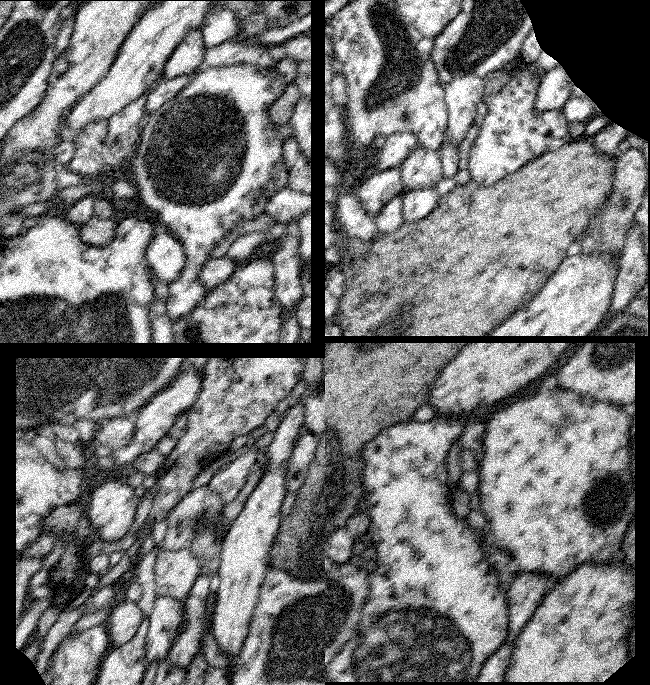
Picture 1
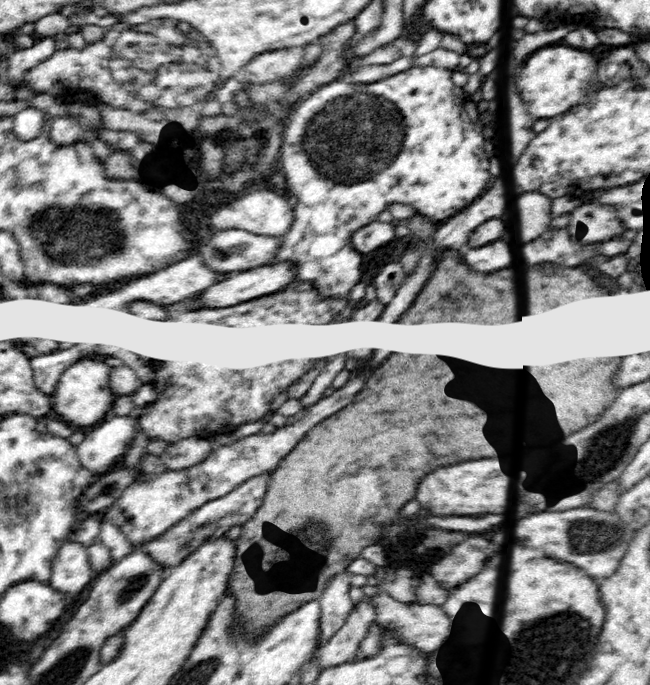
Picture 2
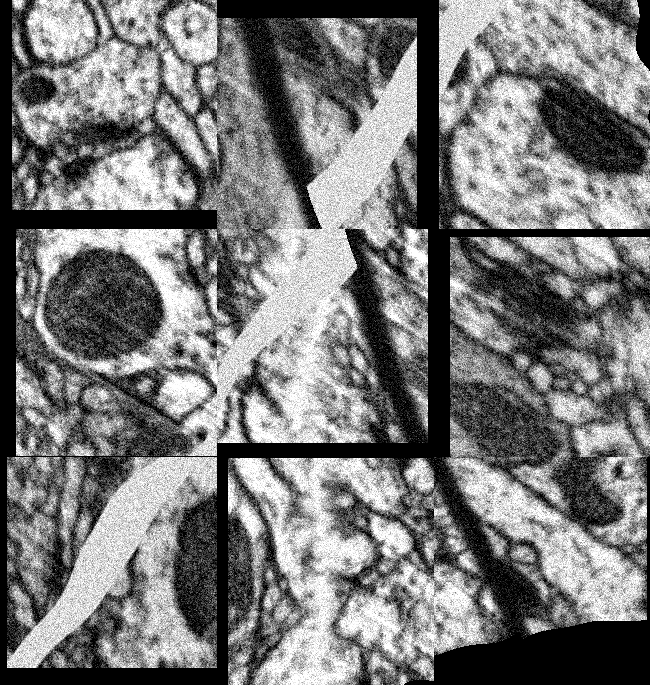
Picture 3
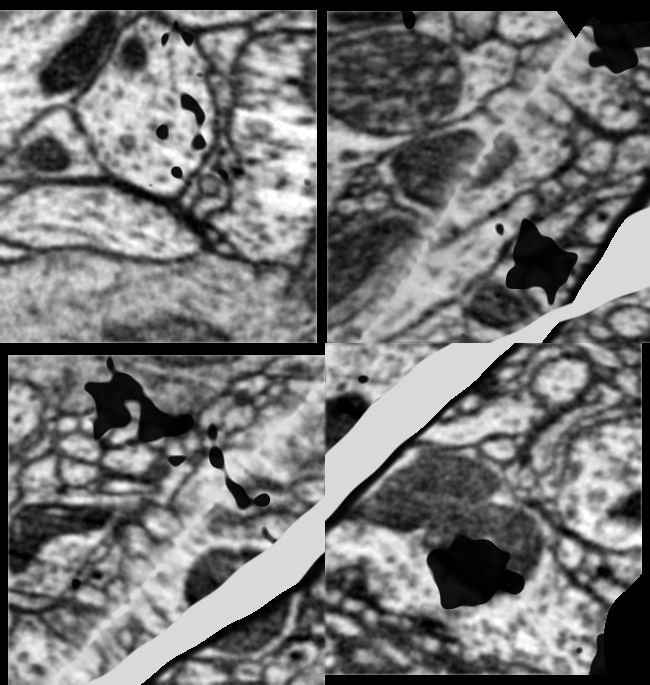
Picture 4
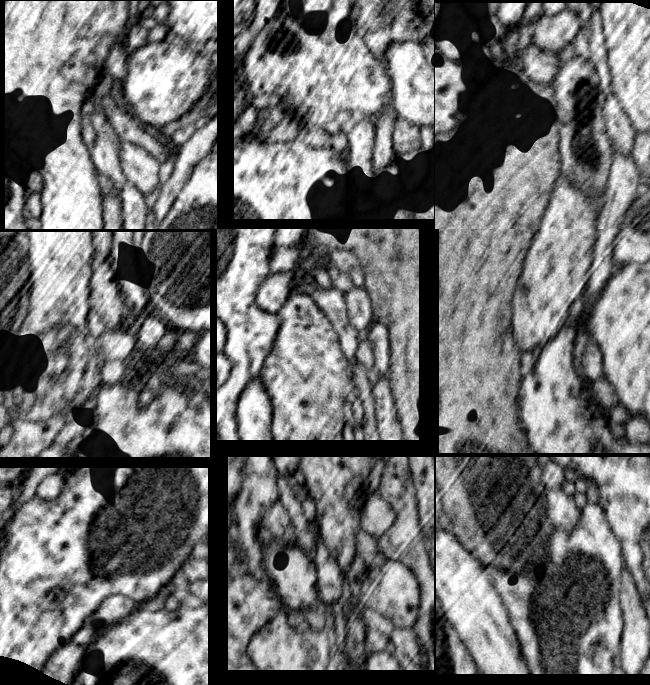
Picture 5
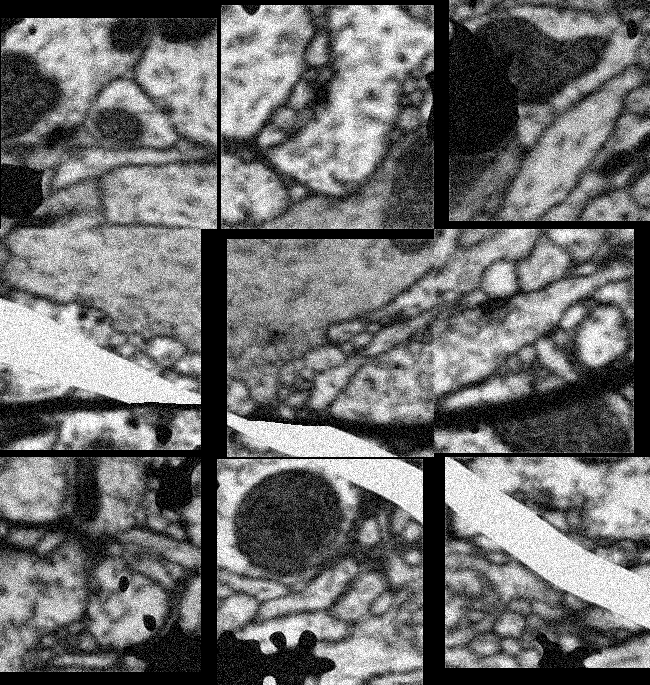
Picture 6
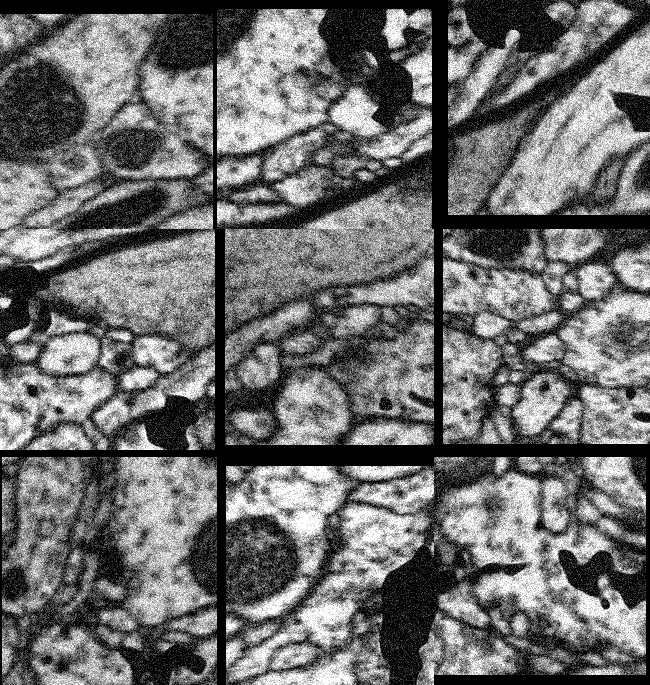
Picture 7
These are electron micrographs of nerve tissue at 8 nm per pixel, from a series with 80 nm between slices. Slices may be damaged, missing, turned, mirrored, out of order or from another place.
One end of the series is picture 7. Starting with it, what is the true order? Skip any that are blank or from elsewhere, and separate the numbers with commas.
7, 2, 3, 5, 6, 1, 4

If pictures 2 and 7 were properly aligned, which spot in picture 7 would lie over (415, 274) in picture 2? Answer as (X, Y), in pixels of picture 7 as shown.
(230, 359)

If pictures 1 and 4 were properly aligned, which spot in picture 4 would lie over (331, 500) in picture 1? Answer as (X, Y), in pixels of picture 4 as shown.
(357, 233)

